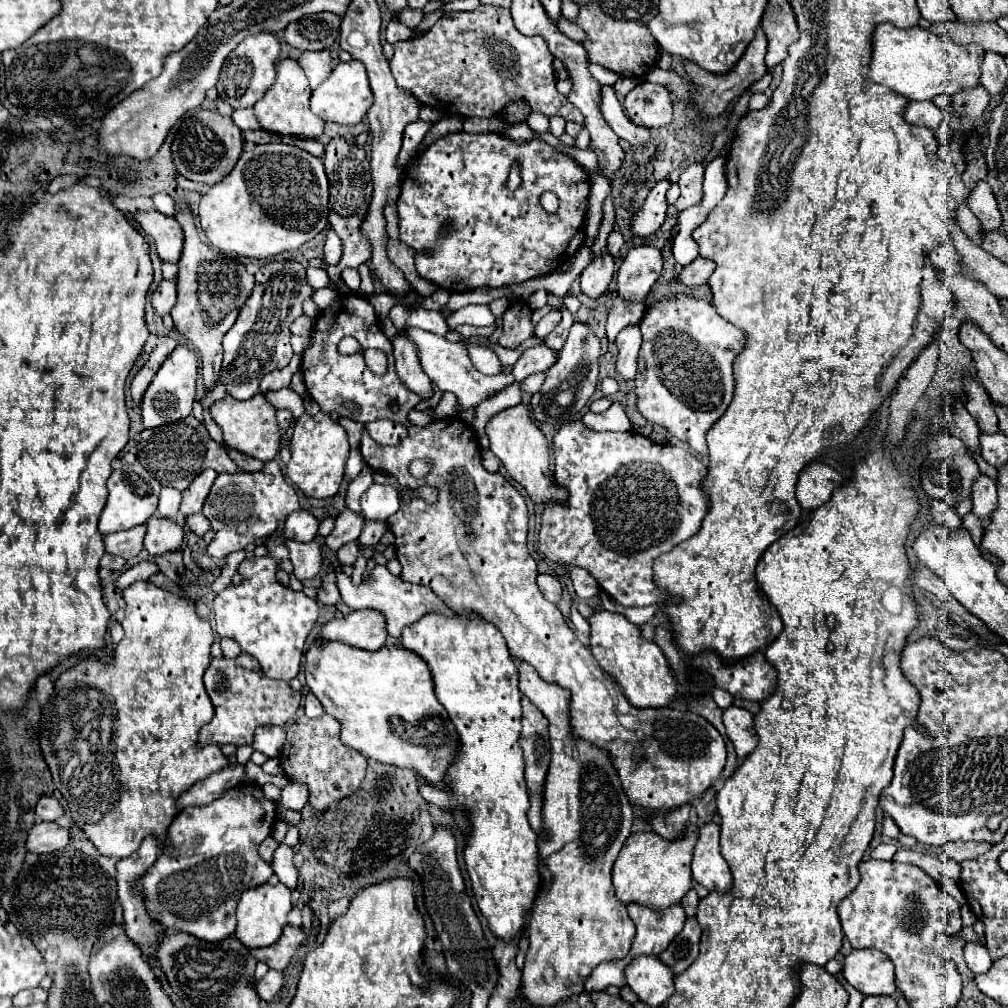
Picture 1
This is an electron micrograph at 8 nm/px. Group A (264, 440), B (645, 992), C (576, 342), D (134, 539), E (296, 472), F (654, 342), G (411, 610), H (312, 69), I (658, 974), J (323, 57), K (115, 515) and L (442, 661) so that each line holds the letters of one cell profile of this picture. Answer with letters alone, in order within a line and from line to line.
A
B I
C
D
E
F
G
H J
K
L

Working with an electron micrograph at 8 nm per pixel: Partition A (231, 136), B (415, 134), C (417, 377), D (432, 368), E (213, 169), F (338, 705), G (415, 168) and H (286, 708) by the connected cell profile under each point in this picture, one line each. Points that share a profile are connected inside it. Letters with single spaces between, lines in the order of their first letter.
A E
B
C
D
F
G
H

